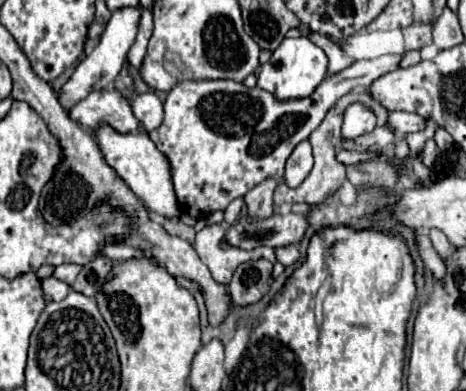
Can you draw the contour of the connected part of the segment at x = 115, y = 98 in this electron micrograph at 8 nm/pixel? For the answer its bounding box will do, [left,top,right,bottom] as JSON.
[70,87,140,133]

